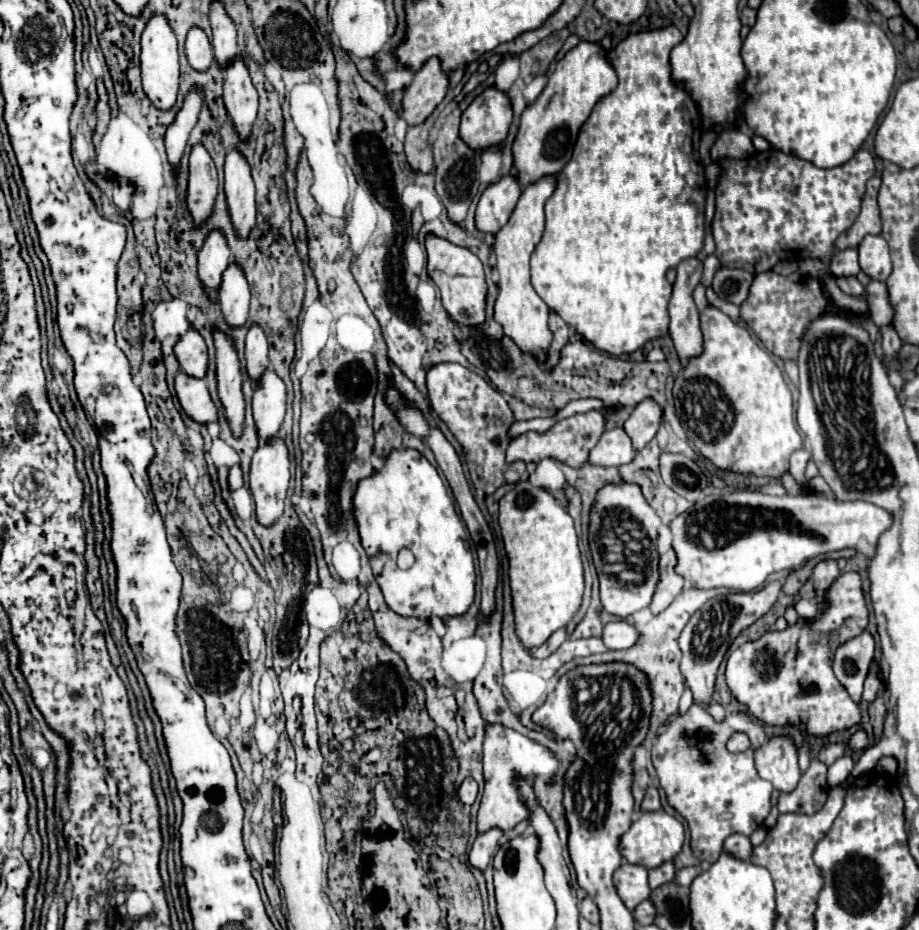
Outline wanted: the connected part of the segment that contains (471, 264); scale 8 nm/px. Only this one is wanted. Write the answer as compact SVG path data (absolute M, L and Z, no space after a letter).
M435 234L425 236L425 248L429 256L427 274L439 286L441 300L449 316L465 326L481 324L485 320L485 296L487 296L487 284L485 284L485 272L481 260L469 248L457 246Z

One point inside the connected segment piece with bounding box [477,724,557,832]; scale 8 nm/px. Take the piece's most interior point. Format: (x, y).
(505, 751)

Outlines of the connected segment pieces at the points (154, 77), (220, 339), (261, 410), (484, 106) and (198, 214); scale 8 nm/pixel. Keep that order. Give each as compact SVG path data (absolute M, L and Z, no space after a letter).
M153 16L147 22L147 28L141 36L141 80L143 92L149 102L159 110L171 110L177 100L179 90L179 54L177 54L177 40L167 24L165 16Z
M215 332L215 346L217 346L217 394L225 408L225 418L229 422L233 438L239 438L243 434L243 420L245 420L239 358L233 348L233 342L223 332Z
M267 370L261 386L253 394L253 420L257 426L259 442L271 442L281 428L285 416L285 384L283 380Z
M497 88L483 90L463 112L459 136L473 150L501 146L513 120L511 102Z
M197 144L189 156L189 184L187 184L187 210L193 226L199 228L213 214L217 198L217 170L209 152Z

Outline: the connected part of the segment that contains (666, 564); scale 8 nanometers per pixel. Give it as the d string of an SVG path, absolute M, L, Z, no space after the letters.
M669 552L669 556L661 556L659 558L659 582L653 594L653 600L649 604L649 610L653 614L663 612L673 600L675 596L683 590L685 580L675 572L675 554Z

